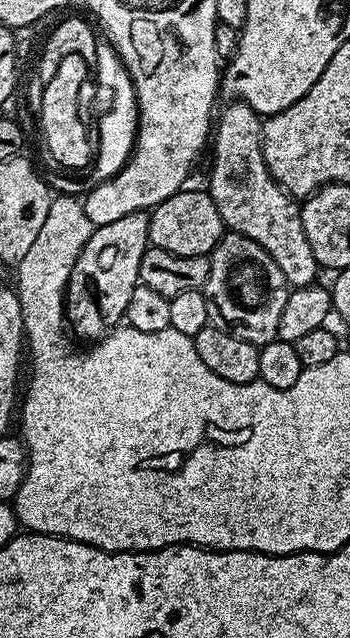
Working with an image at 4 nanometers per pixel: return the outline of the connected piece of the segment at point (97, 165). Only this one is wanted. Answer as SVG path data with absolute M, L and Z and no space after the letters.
M110 41L97 42L97 58L94 65L100 80L112 93L109 108L99 122L99 140L97 136L95 155L90 169L92 181L99 183L115 176L130 160L135 139L138 136L139 105L135 99L135 88L132 86L131 76Z

